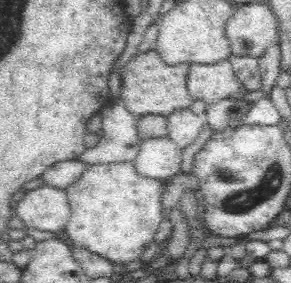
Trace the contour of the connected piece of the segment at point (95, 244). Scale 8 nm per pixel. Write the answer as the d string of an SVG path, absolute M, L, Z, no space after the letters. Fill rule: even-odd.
M133 162L88 164L84 173L65 189L71 209L64 229L69 237L68 242L84 245L92 253L100 254L110 262L129 263L137 260L141 257L144 248L153 241L158 226L162 222L160 197L162 197L163 186L163 180L142 177L136 171Z

